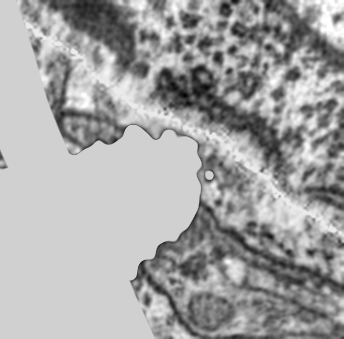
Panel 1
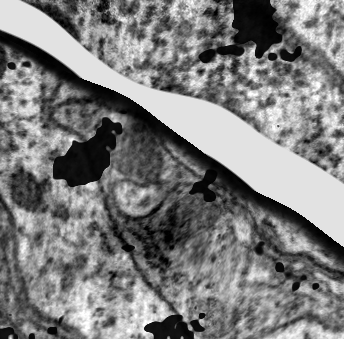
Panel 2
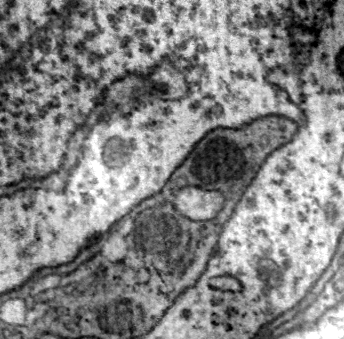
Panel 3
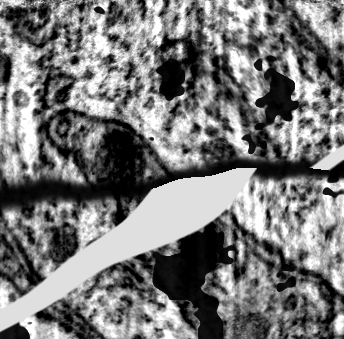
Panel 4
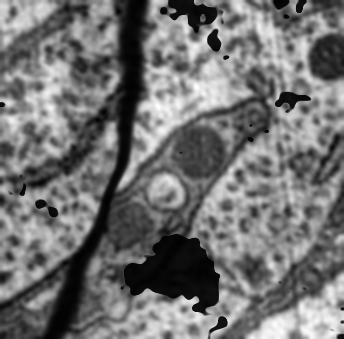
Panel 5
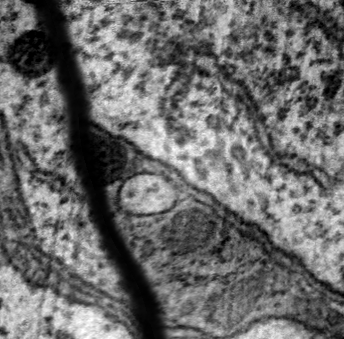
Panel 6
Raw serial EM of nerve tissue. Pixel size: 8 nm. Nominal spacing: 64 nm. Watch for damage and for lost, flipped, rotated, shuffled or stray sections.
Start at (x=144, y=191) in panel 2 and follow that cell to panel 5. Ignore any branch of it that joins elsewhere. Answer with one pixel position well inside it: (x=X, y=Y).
(x=165, y=192)

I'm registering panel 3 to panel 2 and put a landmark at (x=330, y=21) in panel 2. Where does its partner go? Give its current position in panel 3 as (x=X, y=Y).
(x=15, y=23)

